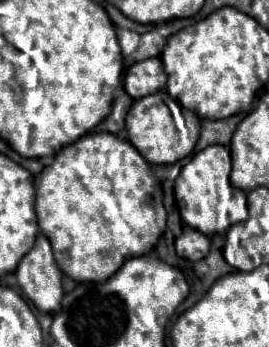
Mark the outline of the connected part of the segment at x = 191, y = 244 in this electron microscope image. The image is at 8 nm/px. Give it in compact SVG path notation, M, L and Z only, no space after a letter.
M184 226L182 236L176 240L176 254L186 258L186 260L202 260L208 256L210 250L210 240L208 236L200 234L198 230L192 230L188 226Z

